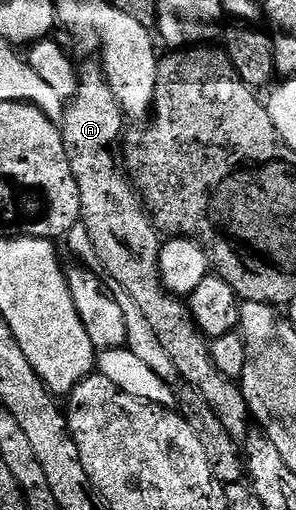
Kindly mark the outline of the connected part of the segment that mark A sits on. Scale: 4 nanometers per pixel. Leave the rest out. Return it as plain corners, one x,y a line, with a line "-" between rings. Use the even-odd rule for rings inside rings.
99,68
79,74
80,88
75,97
67,102
62,122
62,136
70,171
78,183
80,196
80,221
90,231
90,243
102,259
109,278
128,293
136,304
142,320
156,336
162,352
176,368
179,379
185,385
200,389
210,403
214,415
222,419
222,427
237,439
249,436
250,414
248,404
239,384
233,378
222,375
212,358
209,338
194,323
187,304
174,293
169,293
160,277
160,247
162,234
152,223
136,186
132,184
122,161
116,158
116,144
124,129
126,118
114,91
108,85

